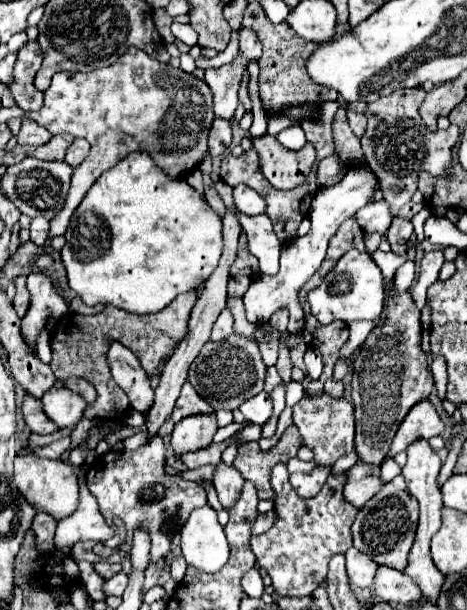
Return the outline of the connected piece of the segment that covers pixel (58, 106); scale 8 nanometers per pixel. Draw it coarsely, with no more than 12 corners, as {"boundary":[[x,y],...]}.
{"boundary":[[129,47],[57,73],[51,133],[91,143],[43,249],[103,171],[147,151],[171,177],[207,155],[205,81]]}

